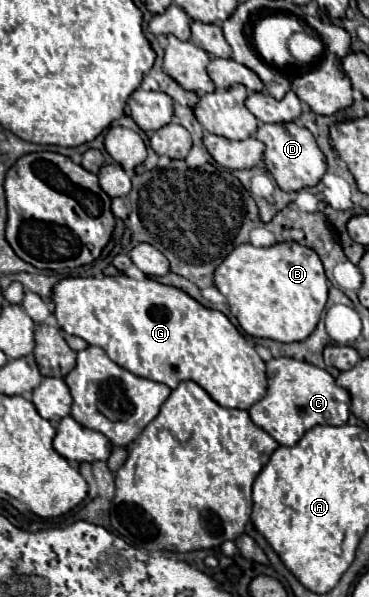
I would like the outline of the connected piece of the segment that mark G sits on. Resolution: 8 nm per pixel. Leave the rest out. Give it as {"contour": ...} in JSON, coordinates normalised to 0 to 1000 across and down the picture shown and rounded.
{"contour":[[[339,459],[263,466],[176,466],[144,482],[149,529],[160,546],[198,563],[225,566],[236,576],[268,580],[290,596],[328,616],[404,633],[458,650],[480,650],[496,637],[534,640],[588,677],[610,683],[675,687],[724,657],[718,606],[696,596],[691,583],[648,559],[604,523],[545,513],[534,503],[507,496],[496,486],[431,476],[409,466],[360,469]]]}

